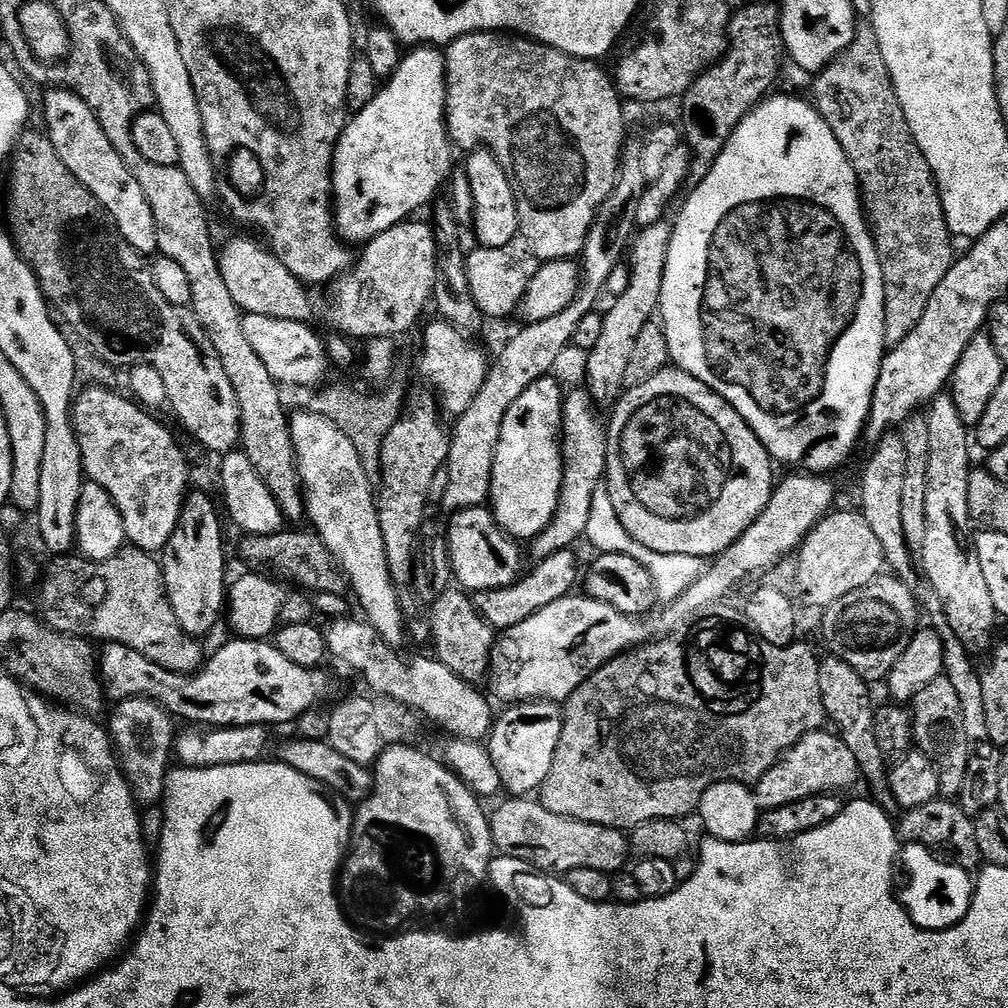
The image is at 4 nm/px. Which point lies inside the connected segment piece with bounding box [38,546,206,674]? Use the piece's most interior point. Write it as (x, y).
(123, 600)

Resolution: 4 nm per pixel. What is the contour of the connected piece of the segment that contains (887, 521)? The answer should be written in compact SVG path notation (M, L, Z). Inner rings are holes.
M898 432L888 433L873 447L872 452L862 474L860 511L868 520L874 535L878 537L878 546L882 551L885 565L897 576L897 579L912 588L915 587L920 576L914 570L914 562L910 554L912 550L902 527L903 479L906 476L906 448L903 435Z

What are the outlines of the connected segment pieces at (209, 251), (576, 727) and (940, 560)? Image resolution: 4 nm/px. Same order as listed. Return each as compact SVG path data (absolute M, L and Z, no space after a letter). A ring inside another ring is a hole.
M135 150L129 151L126 159L134 178L138 178L138 186L142 186L142 194L146 194L146 202L150 202L150 210L154 211L155 228L158 230L157 251L173 258L186 273L186 279L190 282L192 312L220 355L226 378L230 378L230 386L234 386L240 407L239 447L246 458L250 458L250 466L258 470L258 478L266 482L266 490L274 494L274 502L278 502L280 508L290 510L291 523L293 520L296 523L293 525L307 525L308 509L304 506L304 489L300 487L300 475L296 469L294 442L289 428L290 412L284 409L284 400L280 397L281 385L272 377L270 370L266 370L262 358L254 354L254 346L246 342L244 316L226 288L219 270L218 250L212 242L207 205L196 194L179 166L158 166L139 156ZM223 316L236 317L233 320L220 320Z
M701 614L691 621L687 626L675 628L674 631L669 632L667 636L659 637L655 640L649 640L647 644L641 644L639 648L631 648L626 652L621 653L620 656L614 657L607 664L603 664L593 676L586 682L582 682L582 686L578 686L578 690L574 690L574 694L570 694L570 698L563 701L562 715L564 717L564 725L562 726L562 734L558 738L558 750L554 754L554 766L550 766L550 774L546 778L546 782L540 787L538 793L539 803L546 809L554 814L562 814L566 818L574 818L582 822L592 822L598 826L606 826L607 828L618 828L621 830L631 830L638 827L642 822L650 822L651 820L678 820L683 821L684 816L688 816L699 809L702 802L702 794L706 794L706 790L712 784L717 784L723 780L737 780L740 784L749 786L755 785L757 780L761 780L770 769L772 769L780 757L784 753L789 752L802 739L806 734L811 732L821 731L825 727L826 717L823 708L822 692L819 689L819 668L821 661L818 656L815 656L810 649L807 648L803 642L792 644L788 648L779 648L778 646L770 646L764 643L759 638L753 638L743 627L742 629L736 625L736 620L732 616L708 616L712 614Z
M941 394L932 399L931 404L927 405L926 415L928 425L930 426L930 470L926 470L926 538L922 547L919 549L920 556L924 559L923 575L928 575L927 583L937 592L938 598L944 601L946 618L949 620L950 626L954 630L954 634L965 644L969 652L977 654L977 652L987 653L993 647L992 631L996 628L996 620L998 621L998 613L994 606L994 598L990 598L990 586L986 586L986 578L982 574L982 562L978 562L978 554L976 553L976 541L974 539L974 524L972 521L972 511L968 505L968 487L970 486L970 478L974 471L972 465L972 452L968 449L968 440L970 444L970 428L964 424L962 417L958 414L958 408L955 405L954 398L950 394Z

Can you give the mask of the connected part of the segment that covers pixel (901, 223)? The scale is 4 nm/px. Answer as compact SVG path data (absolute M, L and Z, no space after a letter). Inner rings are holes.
M871 26L861 27L847 50L828 64L817 75L816 80L818 82L814 86L814 98L812 97L814 106L838 138L859 182L861 203L872 232L876 253L879 255L879 264L882 266L886 314L884 338L889 345L895 346L906 338L906 334L910 334L910 330L914 330L914 326L918 326L922 314L926 314L926 302L930 302L930 294L938 290L938 282L946 278L954 263L951 248L954 242L945 220L940 192L925 155L910 134L905 112L898 102L893 80L882 58L881 46Z

